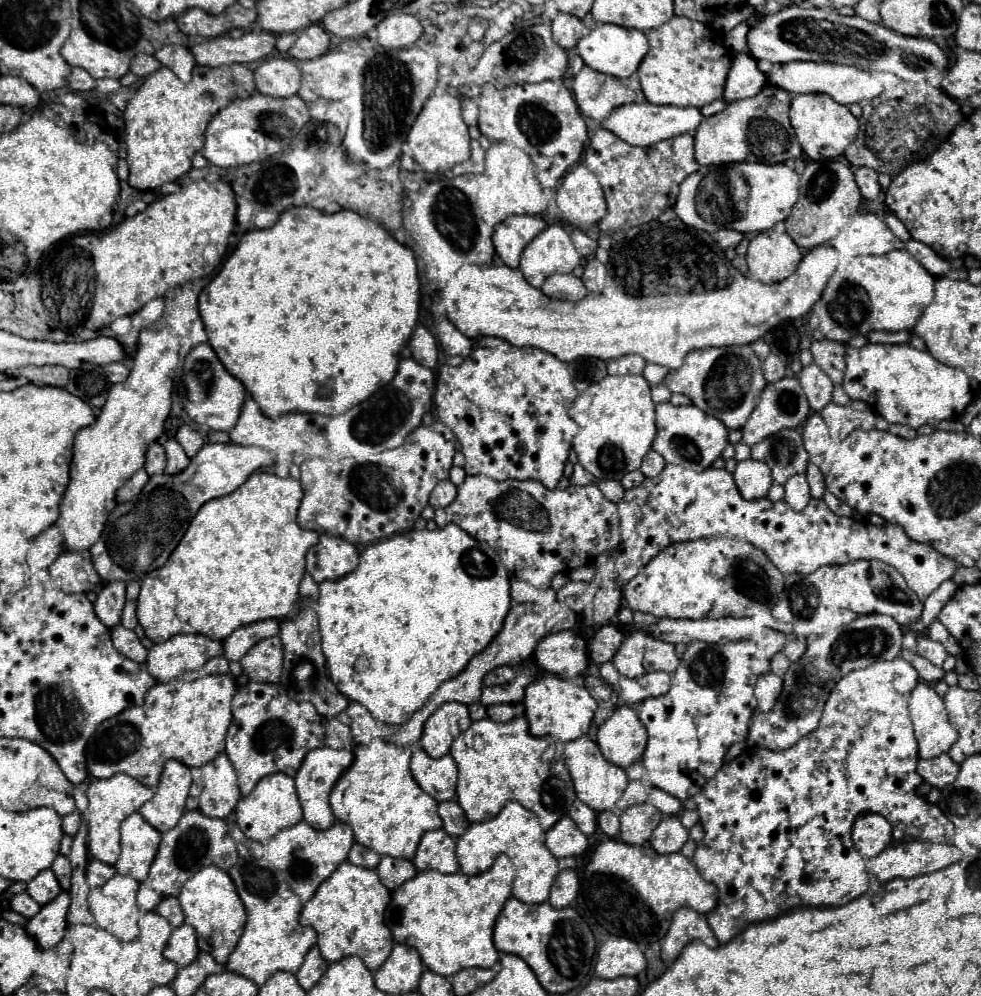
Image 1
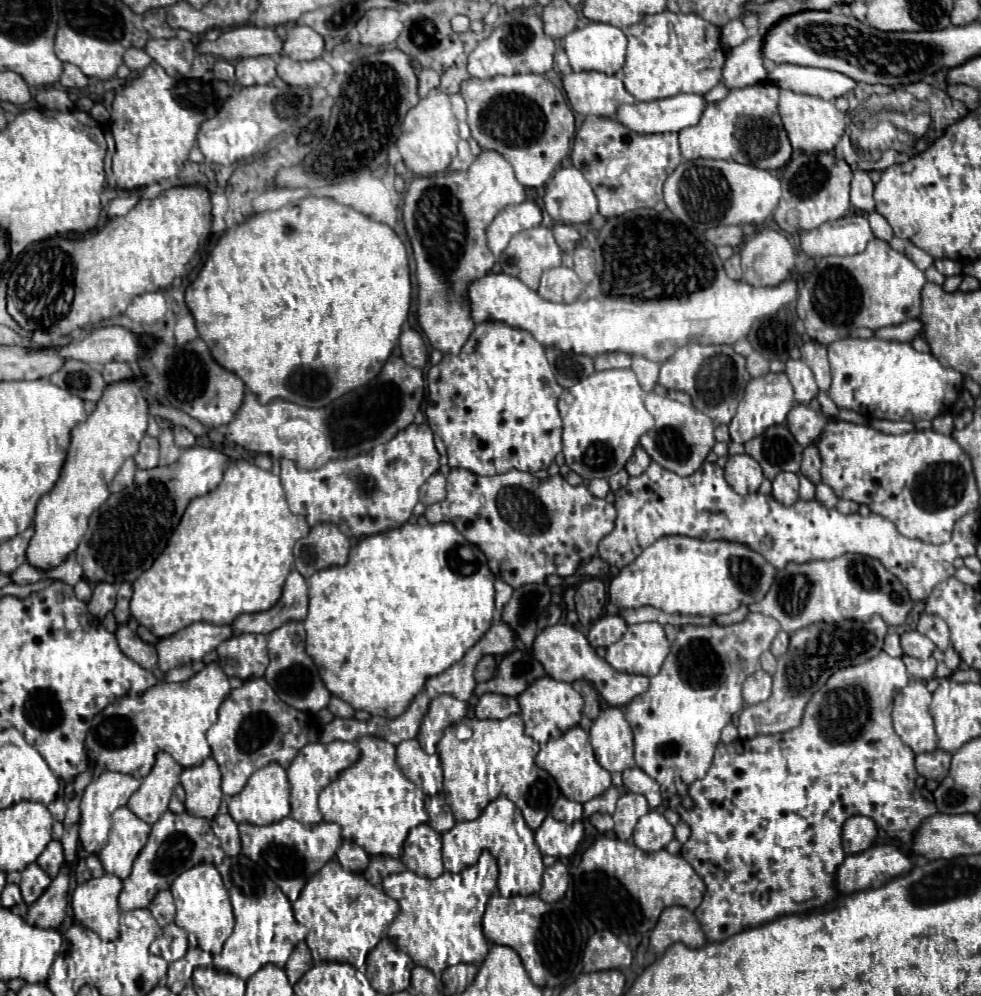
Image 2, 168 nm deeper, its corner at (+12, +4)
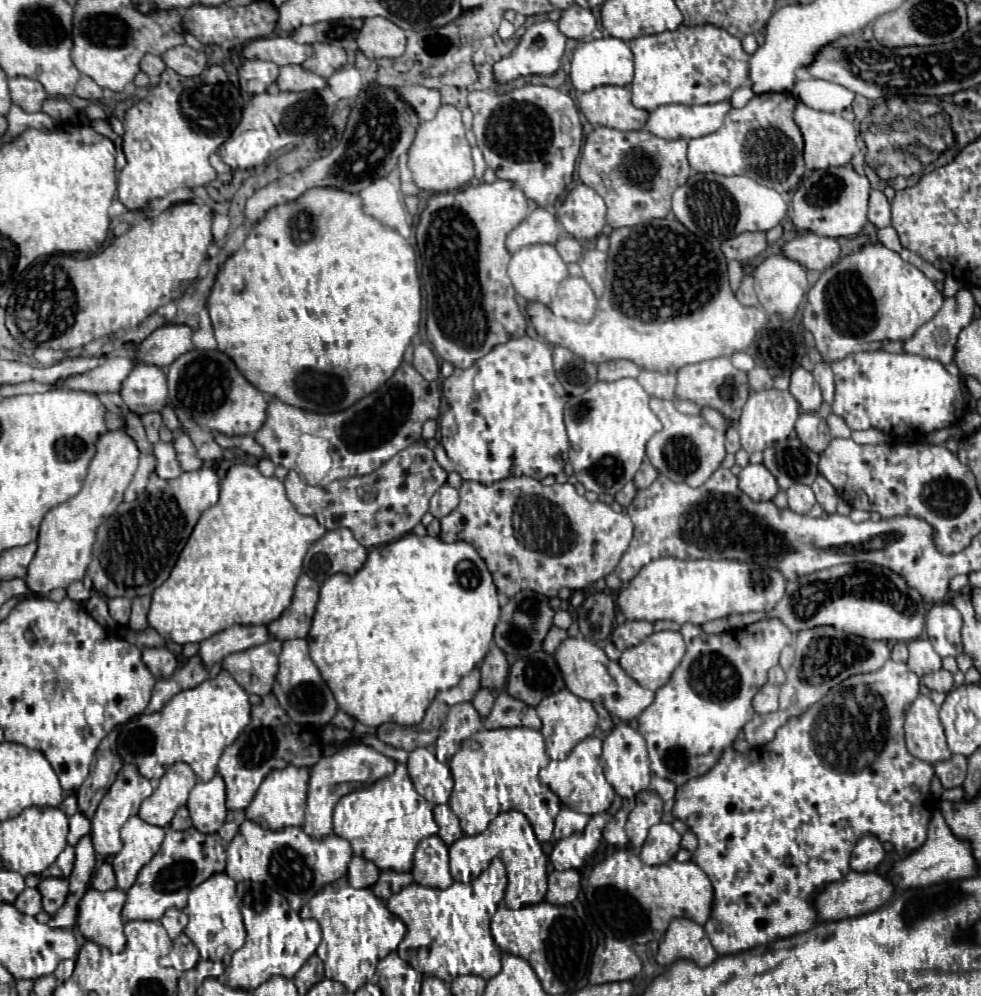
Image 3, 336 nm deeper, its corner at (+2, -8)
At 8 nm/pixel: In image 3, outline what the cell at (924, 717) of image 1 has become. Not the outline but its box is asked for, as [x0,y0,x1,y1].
[906,695,952,763]

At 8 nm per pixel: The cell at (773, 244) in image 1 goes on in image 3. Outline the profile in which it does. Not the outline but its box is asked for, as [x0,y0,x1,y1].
[754,253,808,319]

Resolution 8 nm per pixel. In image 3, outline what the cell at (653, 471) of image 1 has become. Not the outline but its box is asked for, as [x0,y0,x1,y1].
[634,459,658,489]

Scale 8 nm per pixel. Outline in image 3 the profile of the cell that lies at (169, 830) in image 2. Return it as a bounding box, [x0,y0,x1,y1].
[122,827,228,921]

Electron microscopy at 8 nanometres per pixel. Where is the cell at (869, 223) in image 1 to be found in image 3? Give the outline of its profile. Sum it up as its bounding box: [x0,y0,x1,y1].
[782,233,840,271]

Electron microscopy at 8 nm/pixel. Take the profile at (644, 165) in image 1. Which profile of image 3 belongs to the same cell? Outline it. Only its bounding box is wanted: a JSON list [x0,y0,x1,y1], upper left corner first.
[578,127,690,227]

